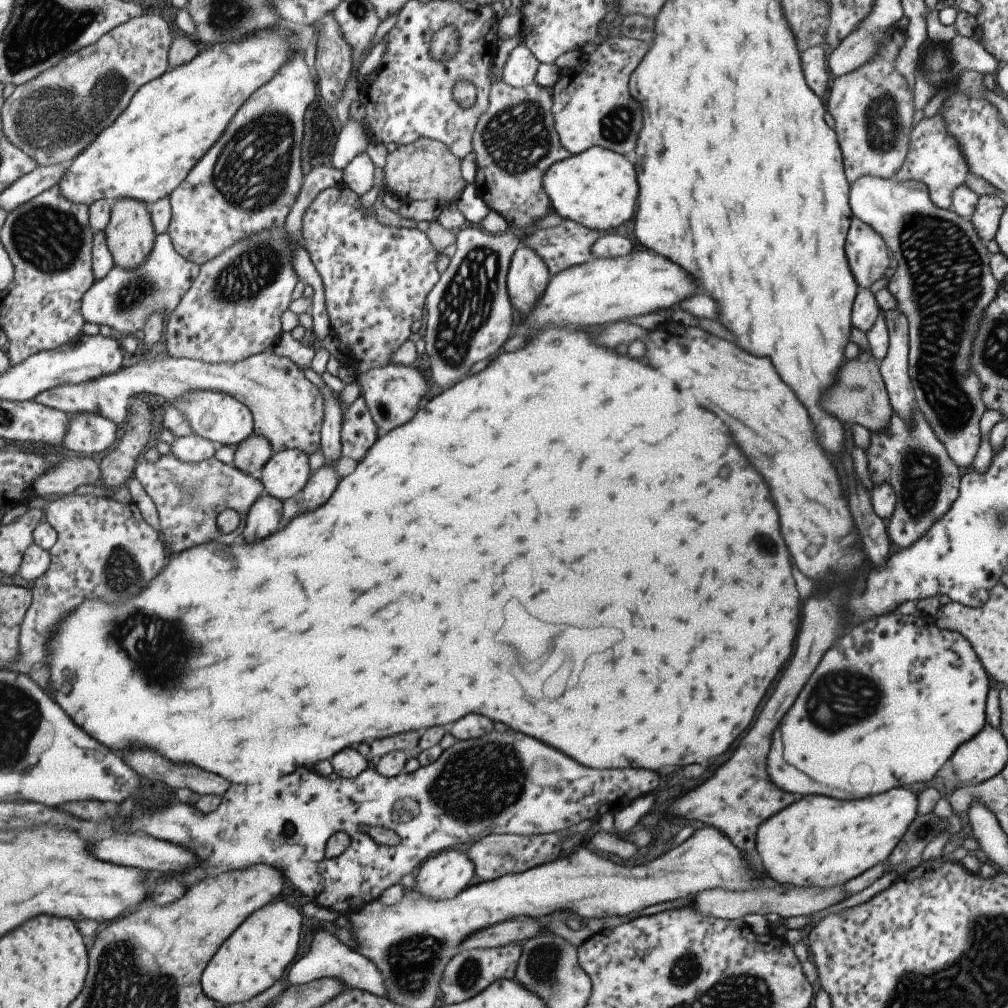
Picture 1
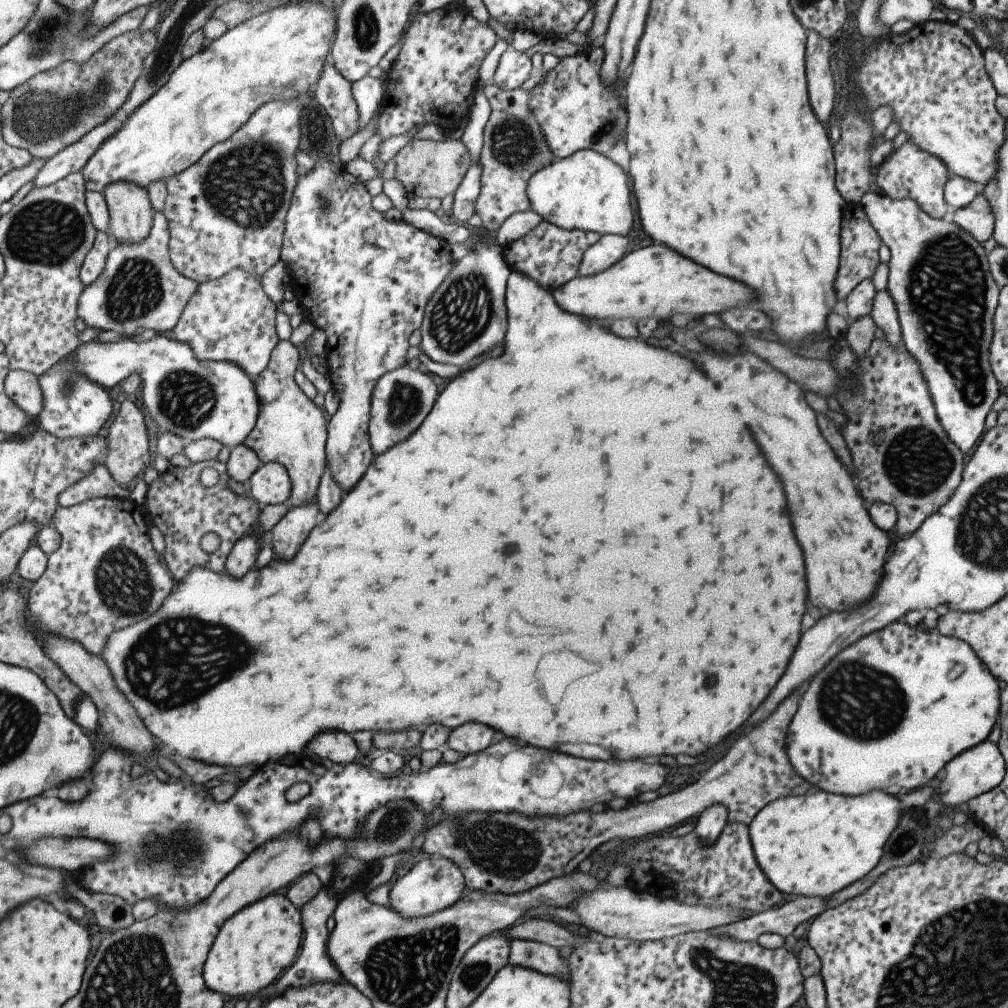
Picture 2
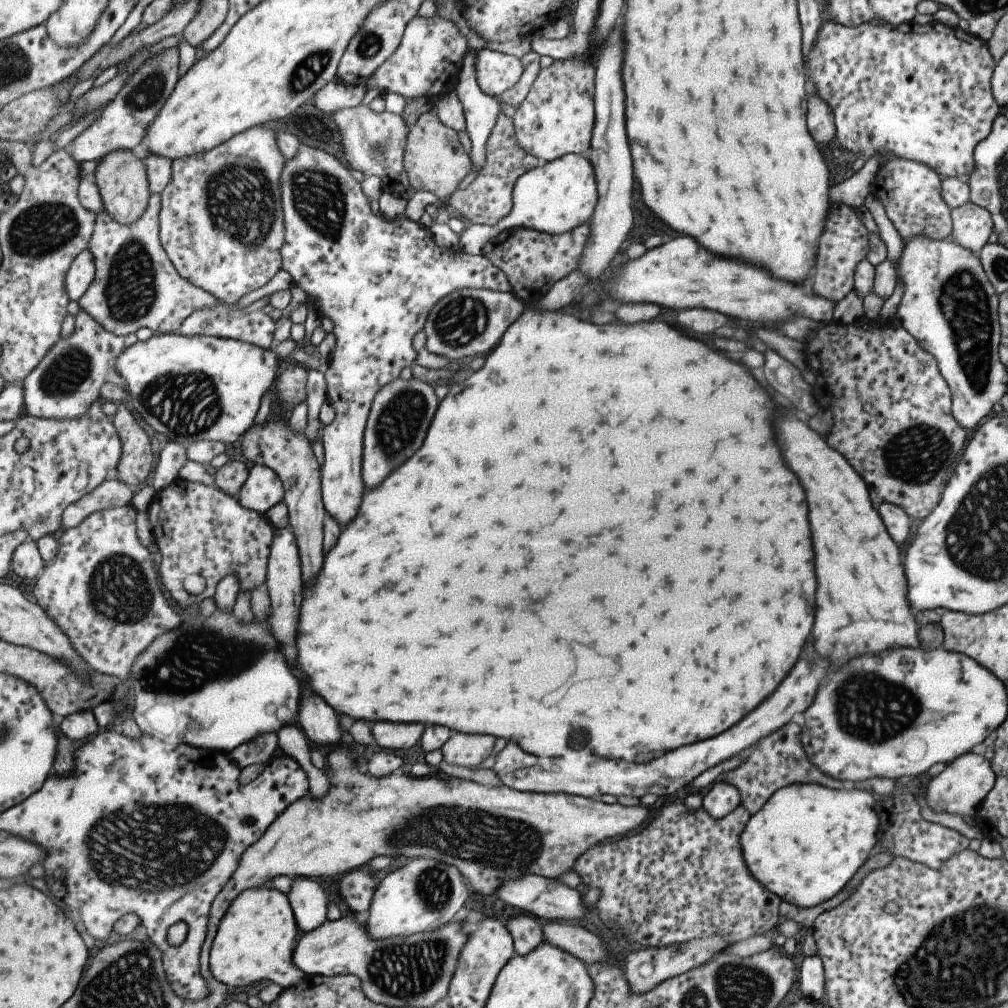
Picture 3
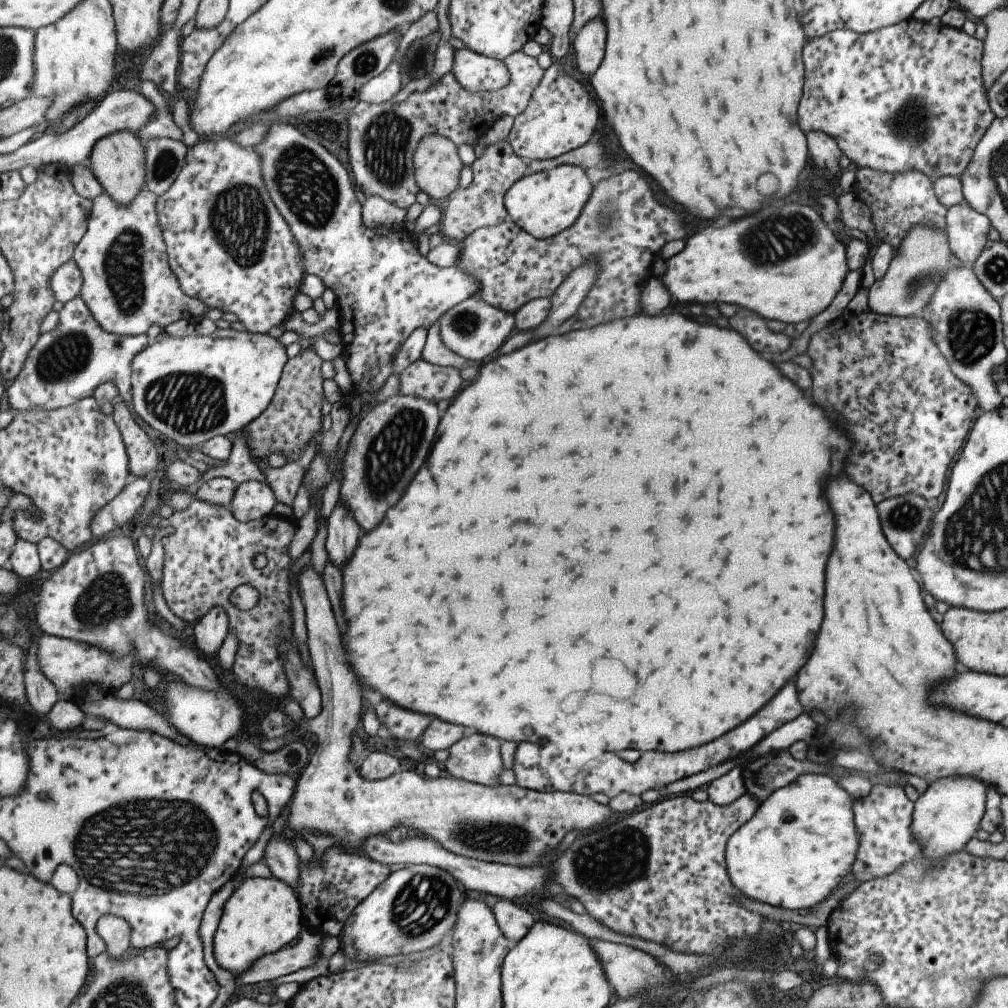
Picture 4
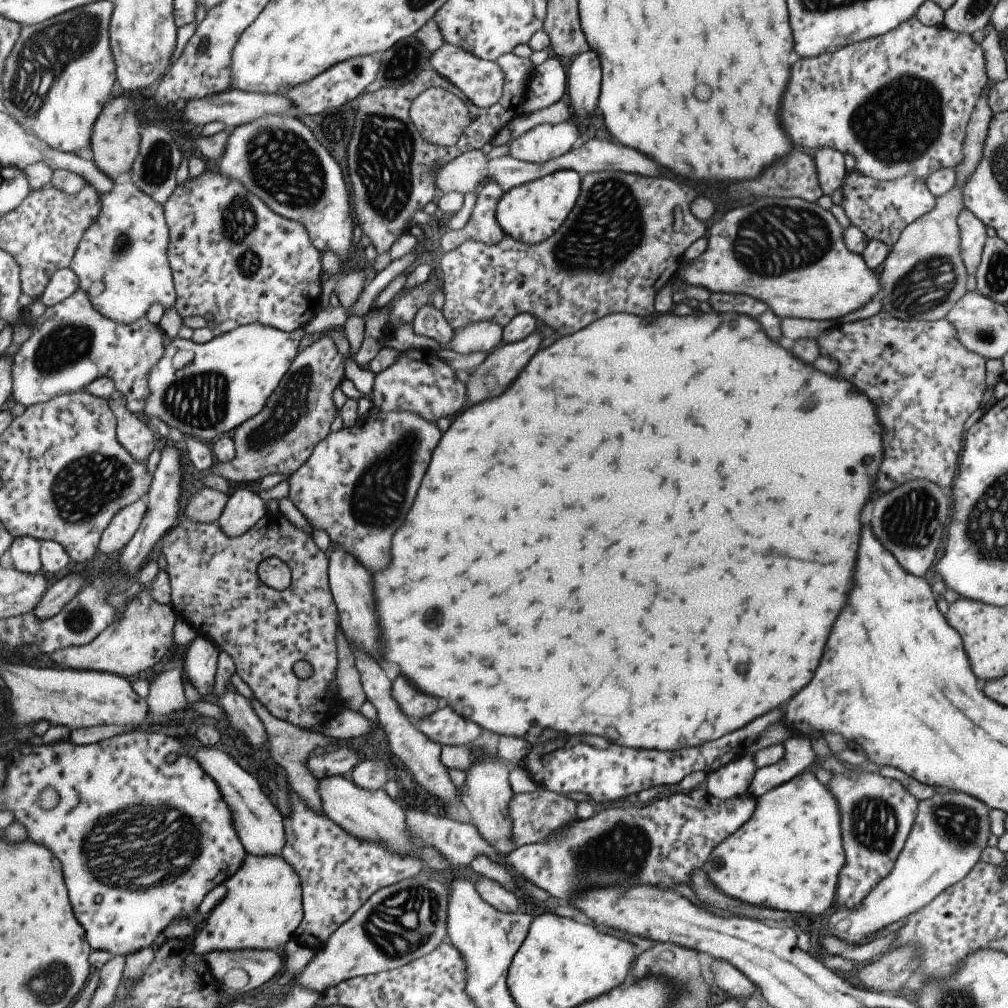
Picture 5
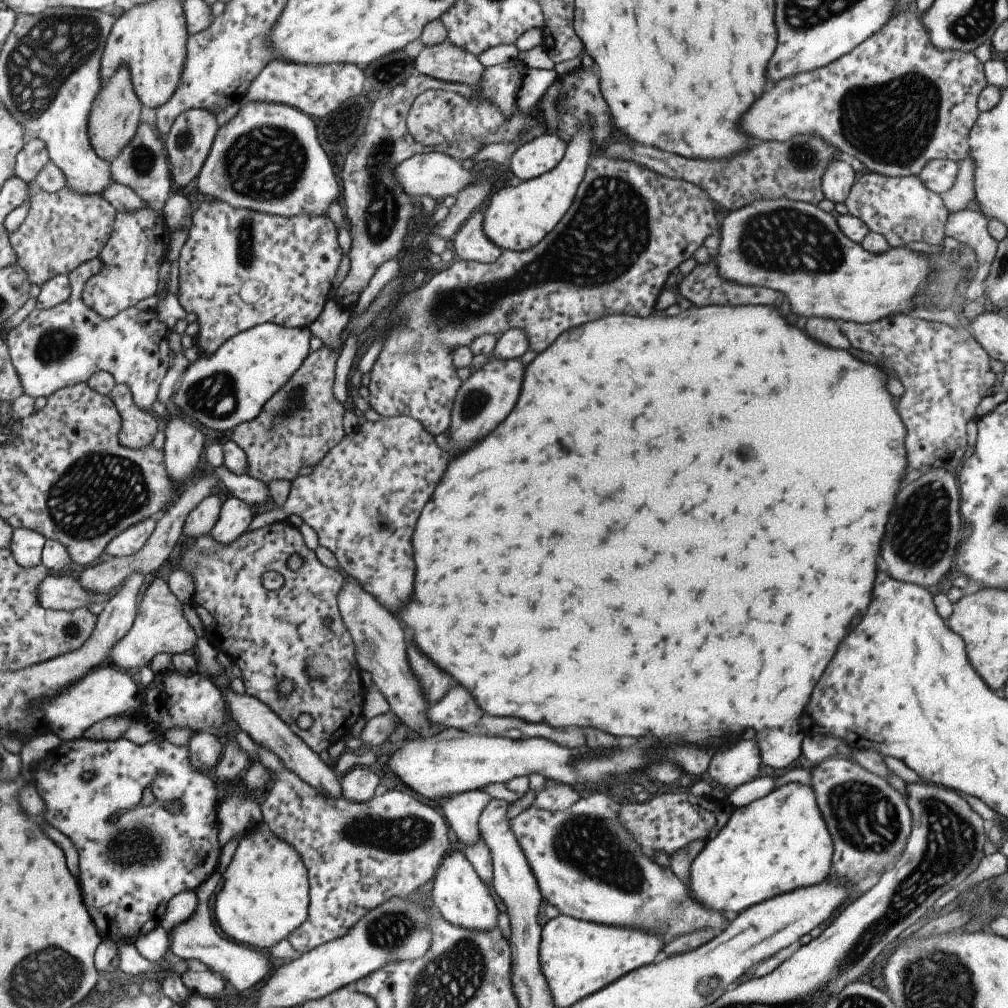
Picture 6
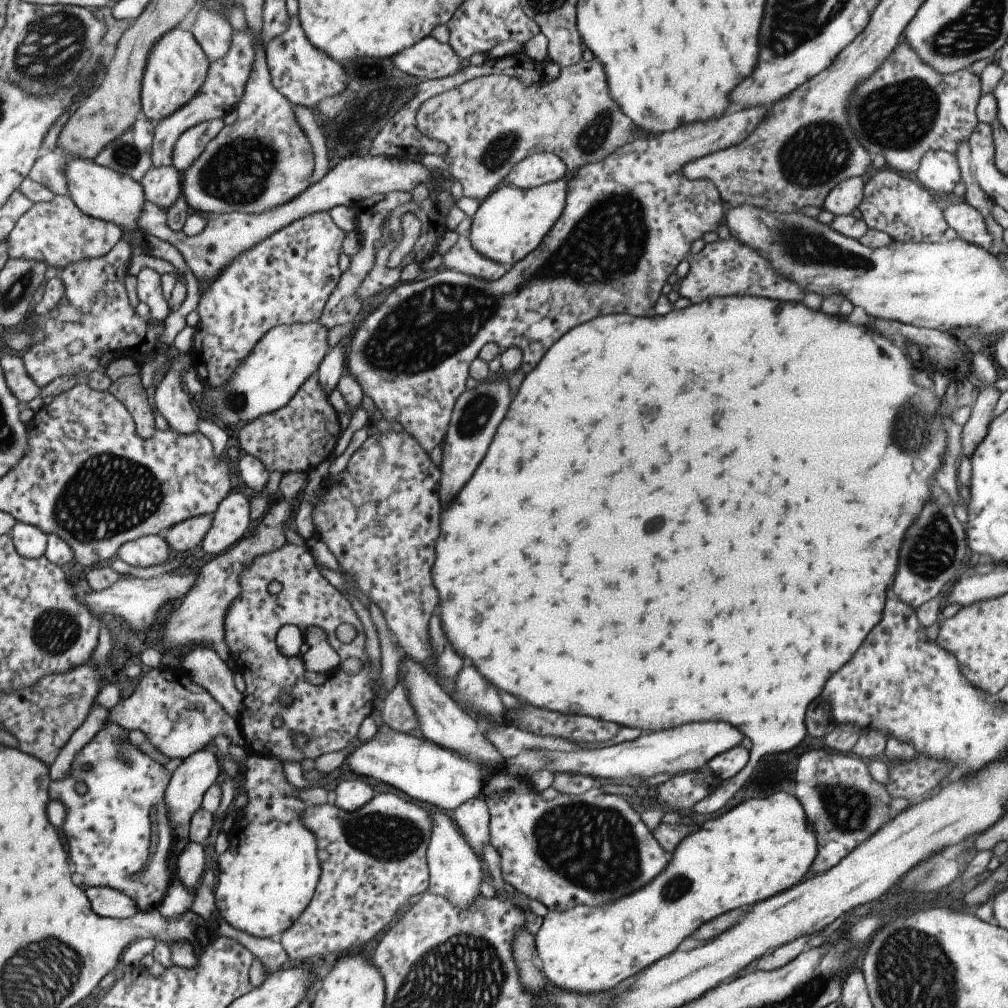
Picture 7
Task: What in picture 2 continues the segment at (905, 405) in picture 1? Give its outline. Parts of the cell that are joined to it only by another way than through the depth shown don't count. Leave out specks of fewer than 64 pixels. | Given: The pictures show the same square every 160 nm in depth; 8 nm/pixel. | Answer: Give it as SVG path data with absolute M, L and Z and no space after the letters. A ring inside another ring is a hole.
M886 288L875 293L869 313L876 326L885 334L885 341L890 345L901 343L900 324L898 323L896 308Z

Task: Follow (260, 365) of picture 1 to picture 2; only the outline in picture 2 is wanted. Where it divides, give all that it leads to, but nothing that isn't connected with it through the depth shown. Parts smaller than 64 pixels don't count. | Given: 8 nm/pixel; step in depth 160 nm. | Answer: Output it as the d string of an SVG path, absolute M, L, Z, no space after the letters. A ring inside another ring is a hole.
M278 339L278 344L270 353L270 362L267 368L252 380L260 406L257 422L243 444L249 450L254 451L262 463L273 461L279 463L287 471L290 477L290 496L287 500L289 507L300 507L316 500L315 493L326 464L324 444L327 416L323 409L313 405L311 399L308 399L293 381L293 374L295 374L301 358L301 350L294 347L291 341ZM9 370L9 376L5 378L5 394L28 415L39 416L42 413L44 398L36 374L26 370Z

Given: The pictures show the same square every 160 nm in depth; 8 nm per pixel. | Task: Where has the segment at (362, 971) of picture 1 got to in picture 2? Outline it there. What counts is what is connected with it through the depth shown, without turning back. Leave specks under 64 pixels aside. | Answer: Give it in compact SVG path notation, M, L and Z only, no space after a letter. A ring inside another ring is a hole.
M323 886L323 888L319 888L319 892L317 892L311 900L301 906L303 912L303 934L305 935L303 937L302 952L295 958L294 964L291 965L289 969L285 970L278 980L274 982L274 987L278 994L289 987L303 988L304 986L309 986L311 983L316 982L337 983L343 981L343 978L333 966L330 958L327 958L325 952L326 940L328 937L325 922L327 922L327 917L332 915L337 901L341 897L339 893L334 893L329 887Z

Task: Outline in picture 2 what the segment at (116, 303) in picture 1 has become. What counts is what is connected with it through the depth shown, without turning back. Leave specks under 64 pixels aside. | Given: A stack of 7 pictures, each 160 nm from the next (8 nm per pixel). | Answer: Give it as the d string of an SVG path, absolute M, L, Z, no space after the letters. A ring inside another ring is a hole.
M155 210L149 236L138 243L112 240L112 249L103 274L83 291L78 316L86 326L132 337L138 328L151 328L157 334L171 335L182 320L187 305L200 288L200 282L183 276L170 257L170 223L164 211Z

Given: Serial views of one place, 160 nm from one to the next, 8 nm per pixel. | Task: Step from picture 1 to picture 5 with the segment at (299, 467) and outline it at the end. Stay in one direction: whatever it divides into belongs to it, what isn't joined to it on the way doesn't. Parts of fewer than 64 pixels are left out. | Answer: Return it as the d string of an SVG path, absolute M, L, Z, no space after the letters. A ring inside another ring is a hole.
M239 488L228 500L219 524L228 537L243 536L265 514L263 500L247 488Z

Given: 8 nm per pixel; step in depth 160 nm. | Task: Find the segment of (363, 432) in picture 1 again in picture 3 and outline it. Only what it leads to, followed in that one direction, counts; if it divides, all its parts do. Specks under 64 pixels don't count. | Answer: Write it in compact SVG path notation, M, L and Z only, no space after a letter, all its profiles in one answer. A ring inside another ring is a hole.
M298 144L295 155L283 168L281 192L285 223L283 270L291 276L293 286L306 294L305 302L317 310L319 320L327 316L333 323L331 333L335 337L335 346L329 354L324 378L326 401L333 408L334 416L329 425L319 428L324 454L320 495L326 514L335 519L341 530L355 518L364 493L360 477L362 434L371 401L382 386L395 380L405 366L414 362L416 352L411 347L411 339L422 330L430 310L440 298L459 289L485 288L499 292L510 292L510 289L504 274L483 255L437 246L429 230L405 216L387 220L371 214L369 200L363 195L359 183L349 175L349 170L320 148Z

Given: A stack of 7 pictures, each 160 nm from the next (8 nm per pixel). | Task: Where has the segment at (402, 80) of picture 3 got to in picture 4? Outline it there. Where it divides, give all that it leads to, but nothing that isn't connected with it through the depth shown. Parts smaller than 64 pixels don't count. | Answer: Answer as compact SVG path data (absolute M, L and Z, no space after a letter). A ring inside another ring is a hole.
M395 60L391 61L383 72L367 81L356 94L359 101L366 103L382 103L389 101L403 86L400 70Z

